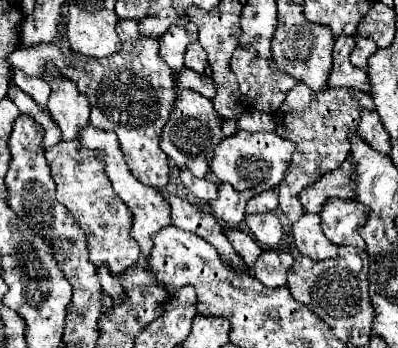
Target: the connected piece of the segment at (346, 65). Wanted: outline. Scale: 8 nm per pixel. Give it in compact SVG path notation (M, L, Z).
M338 37L334 43L334 69L330 73L328 87L348 87L370 93L370 79L366 71L352 67L350 53L356 45L356 37Z

